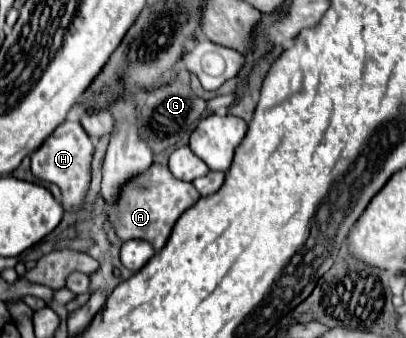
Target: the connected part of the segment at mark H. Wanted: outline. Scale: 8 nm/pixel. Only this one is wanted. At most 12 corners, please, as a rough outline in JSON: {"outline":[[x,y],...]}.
{"outline":[[67,119],[31,155],[75,211],[91,179],[93,143]]}

